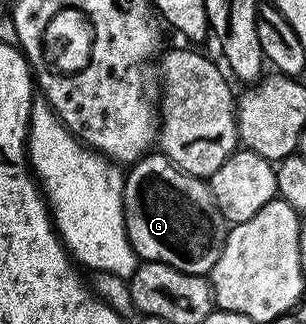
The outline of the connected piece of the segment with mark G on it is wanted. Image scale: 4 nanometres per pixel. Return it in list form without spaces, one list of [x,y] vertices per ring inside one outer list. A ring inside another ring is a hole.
[[[145,154],[127,169],[124,178],[124,221],[126,234],[141,261],[153,260],[186,274],[208,276],[224,249],[230,227],[212,197],[212,189],[199,176],[183,172],[163,154]]]

